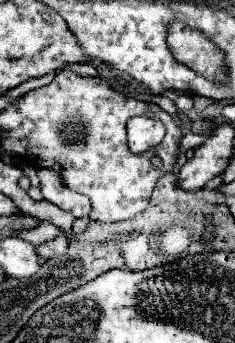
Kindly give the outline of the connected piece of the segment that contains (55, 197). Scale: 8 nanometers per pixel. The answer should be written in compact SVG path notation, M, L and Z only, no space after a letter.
M39 170L39 180L41 180L41 196L43 200L59 206L61 210L71 212L75 218L85 218L89 216L89 206L91 202L87 202L87 198L83 198L83 194L73 192L71 188L67 188L59 174L55 174L53 170Z

